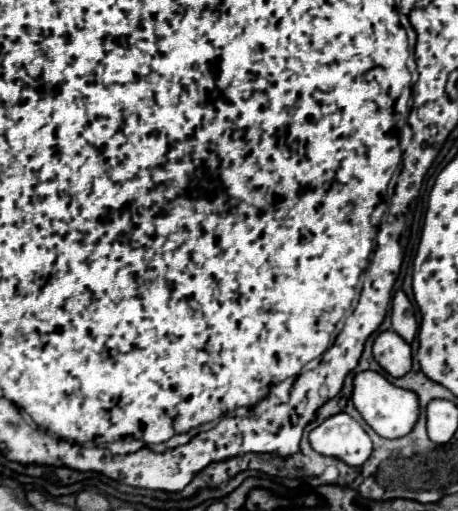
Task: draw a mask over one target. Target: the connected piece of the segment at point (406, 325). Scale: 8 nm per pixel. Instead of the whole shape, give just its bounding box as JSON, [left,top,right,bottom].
[392,289,418,343]

